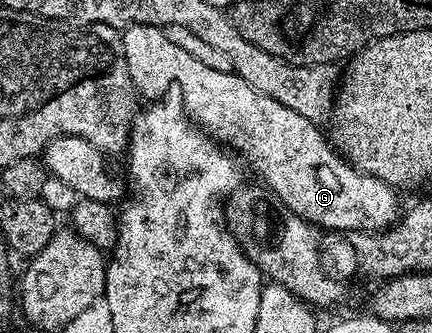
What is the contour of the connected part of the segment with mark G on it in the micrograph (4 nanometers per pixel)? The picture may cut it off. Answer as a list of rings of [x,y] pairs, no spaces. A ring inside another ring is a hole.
[[[133,25],[122,32],[122,37],[125,65],[131,82],[135,84],[136,92],[142,98],[144,95],[147,101],[159,101],[166,96],[163,94],[176,83],[180,93],[183,94],[181,106],[191,116],[192,123],[202,127],[220,144],[234,149],[244,160],[247,158],[255,166],[256,173],[264,179],[260,180],[267,190],[274,193],[289,209],[293,209],[297,217],[301,217],[307,223],[315,224],[316,228],[328,227],[331,231],[342,231],[342,233],[380,232],[391,227],[400,218],[401,208],[399,209],[399,199],[395,196],[398,195],[396,188],[351,166],[335,150],[328,136],[324,132],[323,135],[319,132],[322,130],[317,124],[301,117],[301,113],[293,113],[289,105],[281,105],[281,101],[273,101],[273,97],[253,89],[249,81],[245,81],[232,70],[209,69],[209,65],[197,61],[197,57],[185,53],[181,45],[173,45],[164,28]]]

